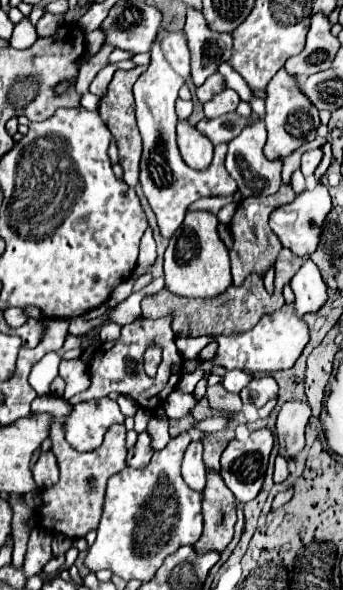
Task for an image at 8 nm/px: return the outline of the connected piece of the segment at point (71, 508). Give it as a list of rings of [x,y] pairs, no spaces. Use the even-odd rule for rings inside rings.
[[[55,395],[37,397],[31,403],[31,413],[53,415],[53,427],[49,431],[49,439],[53,443],[51,451],[57,457],[57,465],[59,465],[59,481],[53,487],[41,489],[41,509],[37,511],[37,515],[39,515],[39,527],[49,531],[51,535],[61,533],[69,539],[79,539],[79,537],[85,537],[87,531],[97,529],[101,519],[101,505],[105,497],[107,479],[125,467],[127,449],[125,449],[125,425],[113,425],[105,433],[101,447],[87,453],[75,451],[65,441],[65,435],[63,435],[65,431],[61,431],[61,419],[65,419],[69,411],[73,411],[73,405],[69,405],[65,399]],[[89,479],[93,481],[91,485],[89,485]]]

